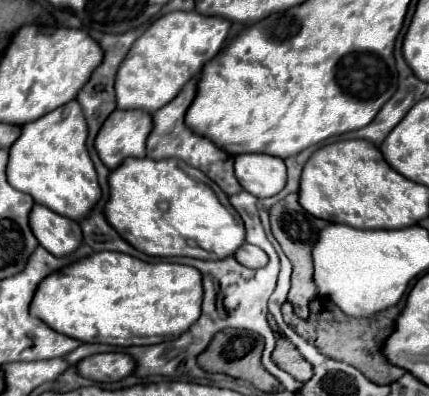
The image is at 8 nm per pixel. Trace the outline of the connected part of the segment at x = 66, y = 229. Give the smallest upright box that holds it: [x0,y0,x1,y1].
[29,204,83,256]

